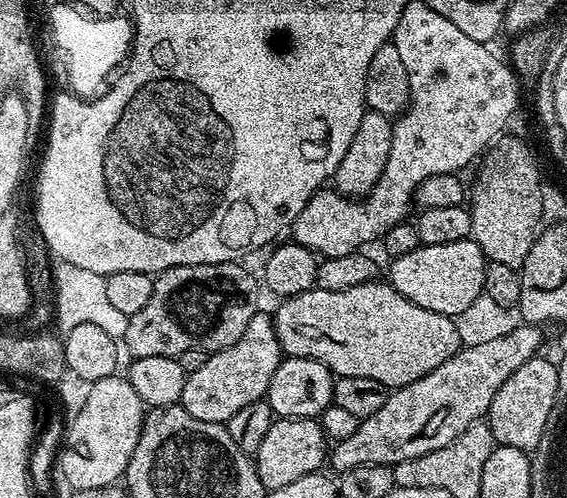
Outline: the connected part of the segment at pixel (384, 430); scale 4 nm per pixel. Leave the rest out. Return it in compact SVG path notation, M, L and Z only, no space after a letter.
M519 325L504 337L480 345L461 346L460 350L438 369L426 373L410 385L395 388L386 405L378 413L370 413L360 421L358 430L346 441L335 444L330 451L330 463L343 473L362 465L395 465L422 453L434 453L442 445L450 445L472 423L487 416L494 393L506 385L510 373L522 369L526 361L537 358L544 335L539 326Z

